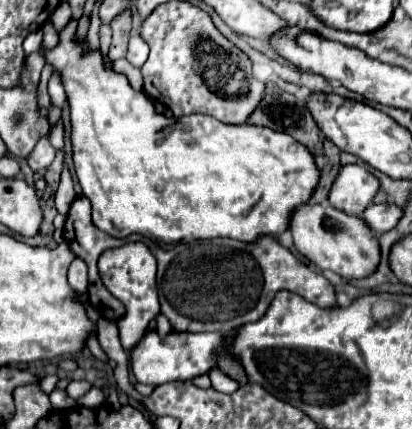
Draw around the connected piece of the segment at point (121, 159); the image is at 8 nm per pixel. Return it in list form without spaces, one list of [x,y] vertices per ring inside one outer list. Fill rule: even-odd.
[[[73,18],[73,20],[69,20],[69,24],[63,30],[59,30],[59,44],[55,48],[45,50],[45,62],[51,64],[53,72],[57,72],[61,76],[63,88],[67,92],[69,112],[71,112],[71,144],[73,144],[75,174],[77,174],[77,180],[81,184],[83,194],[91,200],[93,222],[105,234],[109,234],[113,238],[125,238],[129,234],[143,234],[151,240],[157,240],[162,245],[166,245],[191,242],[191,240],[205,240],[215,238],[215,236],[227,236],[227,238],[233,238],[233,240],[251,242],[259,234],[273,234],[275,236],[275,234],[287,230],[289,216],[291,216],[293,208],[309,202],[309,196],[315,190],[317,178],[319,178],[319,170],[315,168],[313,156],[309,154],[309,150],[305,150],[305,146],[299,146],[299,142],[295,140],[295,148],[293,148],[293,138],[289,134],[275,132],[271,128],[261,128],[261,126],[251,126],[251,124],[231,126],[231,124],[223,124],[217,118],[207,116],[207,114],[191,114],[191,116],[181,118],[181,120],[169,120],[163,114],[155,112],[153,102],[143,92],[135,92],[129,86],[129,80],[127,80],[125,74],[119,74],[113,68],[105,66],[105,56],[103,56],[101,50],[83,48],[83,42],[77,38],[75,32],[77,32],[77,20]]]

